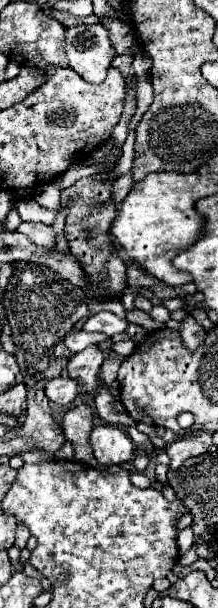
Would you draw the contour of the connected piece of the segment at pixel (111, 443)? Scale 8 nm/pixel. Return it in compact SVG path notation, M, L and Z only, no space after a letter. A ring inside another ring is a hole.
M95 426L91 432L91 446L97 462L105 466L129 462L135 452L131 438L115 426Z

